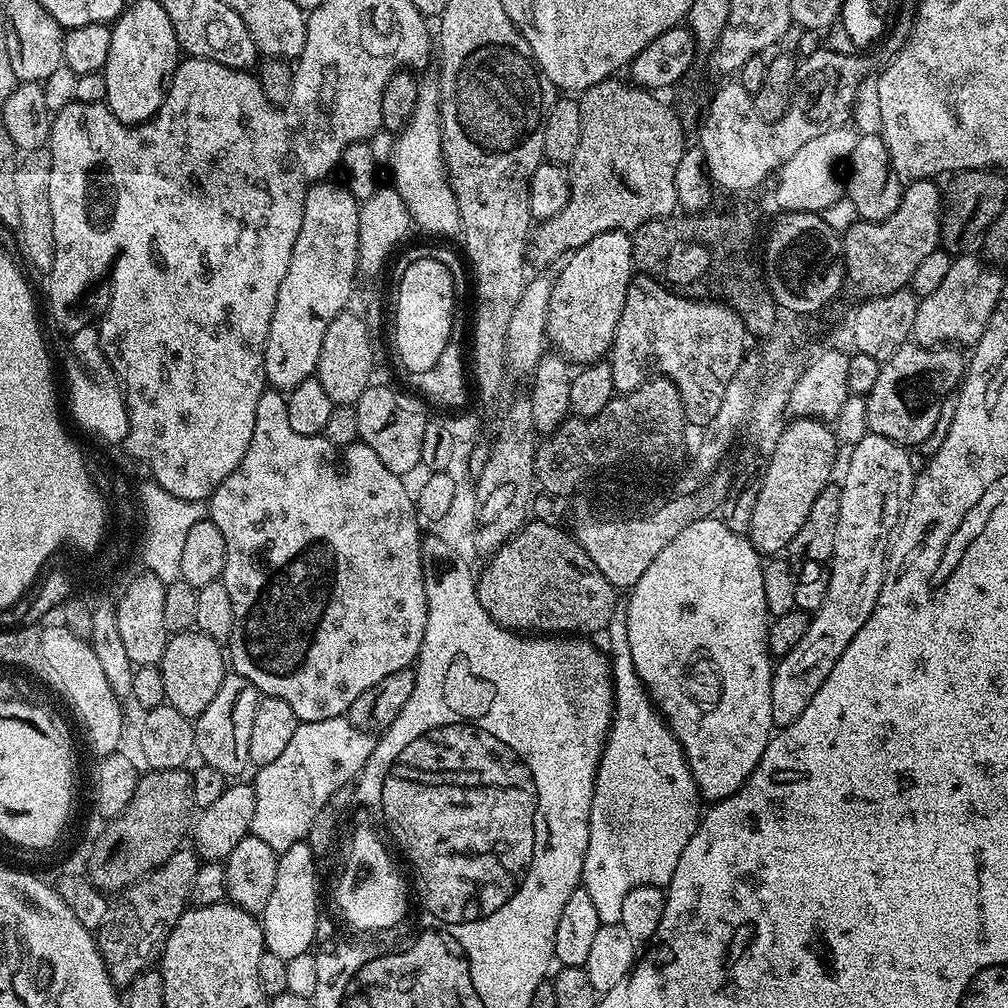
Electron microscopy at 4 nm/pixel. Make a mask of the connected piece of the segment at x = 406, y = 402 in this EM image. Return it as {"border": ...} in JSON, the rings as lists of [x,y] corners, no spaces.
{"border":[[[378,384],[368,387],[354,406],[358,414],[359,443],[370,446],[386,470],[404,478],[407,472],[421,467],[422,433],[426,431],[430,416],[424,413],[423,406],[419,404],[421,401],[415,395],[407,396],[396,388]]]}

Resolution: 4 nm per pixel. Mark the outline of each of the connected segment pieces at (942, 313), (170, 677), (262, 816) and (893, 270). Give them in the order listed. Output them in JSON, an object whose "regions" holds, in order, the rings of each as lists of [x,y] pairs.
{"regions":[[[[960,254],[953,259],[942,286],[934,294],[919,297],[914,314],[911,339],[924,348],[937,346],[975,346],[986,334],[986,326],[1000,301],[1006,286],[999,267],[979,255]]],[[[199,630],[177,632],[169,635],[158,667],[166,686],[166,703],[178,710],[178,714],[195,718],[210,706],[214,694],[218,694],[218,686],[222,686],[226,675],[226,652],[221,641]]],[[[344,716],[326,718],[322,722],[300,722],[294,730],[294,738],[290,738],[285,752],[270,762],[270,766],[255,769],[256,780],[251,781],[254,790],[254,818],[252,819],[251,835],[262,838],[266,846],[276,853],[290,850],[290,846],[301,843],[307,837],[314,817],[339,788],[347,788],[359,777],[366,766],[370,754],[374,754],[375,735],[356,729]]],[[[932,178],[913,180],[904,189],[901,204],[884,221],[868,221],[858,219],[843,233],[844,242],[844,275],[847,287],[859,298],[885,296],[897,292],[900,288],[908,288],[914,270],[930,254],[934,254],[941,247],[940,218],[942,215],[942,188],[936,185]]]]}

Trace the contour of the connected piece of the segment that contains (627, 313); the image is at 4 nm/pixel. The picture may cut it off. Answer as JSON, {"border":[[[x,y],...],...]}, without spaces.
{"border":[[[633,275],[610,353],[614,386],[617,393],[623,394],[650,378],[666,378],[674,382],[682,398],[687,423],[707,426],[718,414],[726,386],[730,386],[730,378],[745,358],[744,336],[742,318],[730,305],[681,296],[651,276]]]}

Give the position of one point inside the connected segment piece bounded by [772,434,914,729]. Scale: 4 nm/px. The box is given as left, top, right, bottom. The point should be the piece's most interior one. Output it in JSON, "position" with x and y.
{"position":[878,482]}

